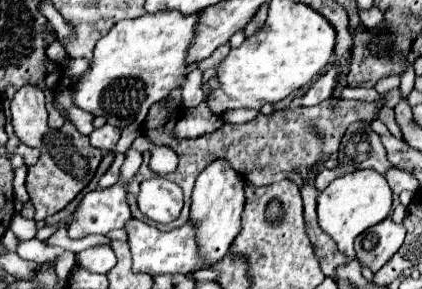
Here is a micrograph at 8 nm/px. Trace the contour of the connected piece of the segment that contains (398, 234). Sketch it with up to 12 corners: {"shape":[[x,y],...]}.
{"shape":[[391,218],[355,240],[357,260],[377,272],[401,248],[405,228]]}

